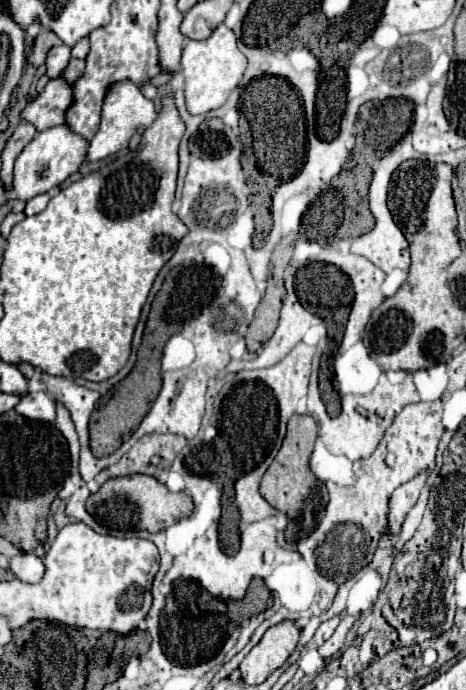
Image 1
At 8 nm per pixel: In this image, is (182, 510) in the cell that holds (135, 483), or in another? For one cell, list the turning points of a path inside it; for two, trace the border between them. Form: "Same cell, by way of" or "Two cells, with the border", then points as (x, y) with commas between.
Same cell, by way of (158, 498)

